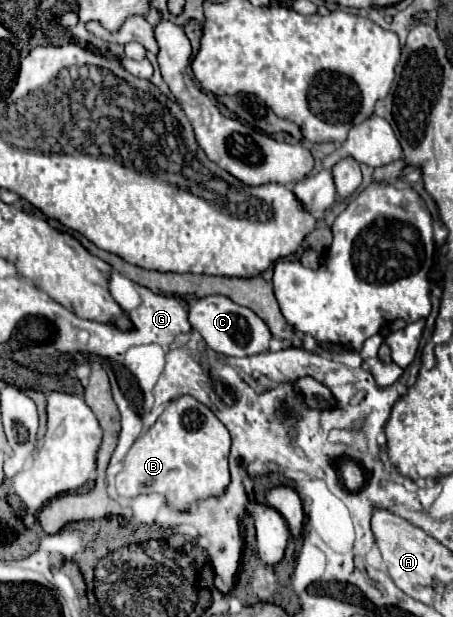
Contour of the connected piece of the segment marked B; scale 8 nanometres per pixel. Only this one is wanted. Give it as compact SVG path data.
M180 395L170 401L170 405L162 411L156 423L134 441L124 459L124 469L116 475L116 491L126 497L134 497L140 493L162 493L166 495L172 507L188 509L188 505L194 503L196 499L220 495L224 491L230 479L228 451L230 451L230 433L220 423L220 419L194 397Z

